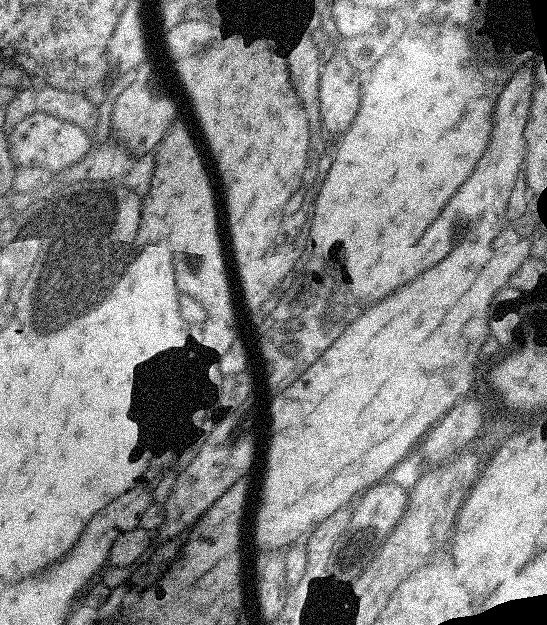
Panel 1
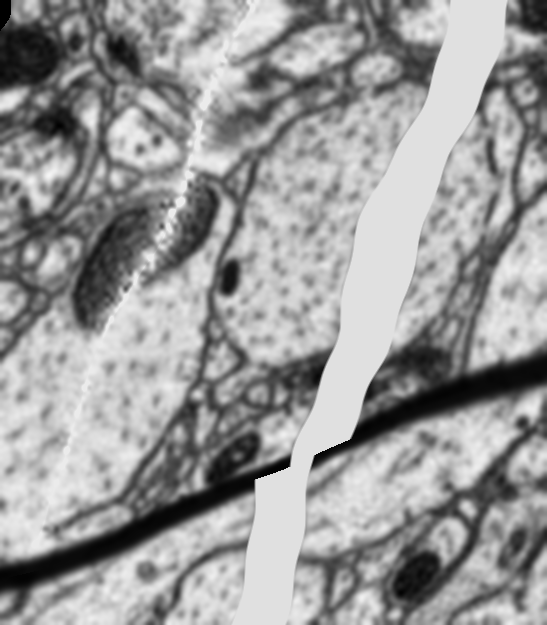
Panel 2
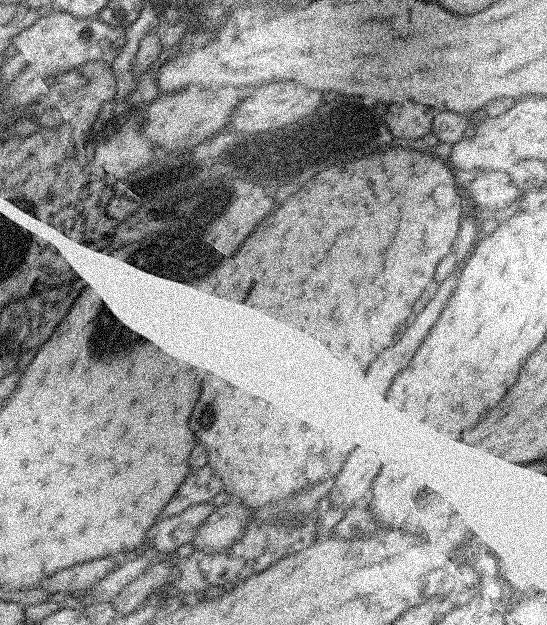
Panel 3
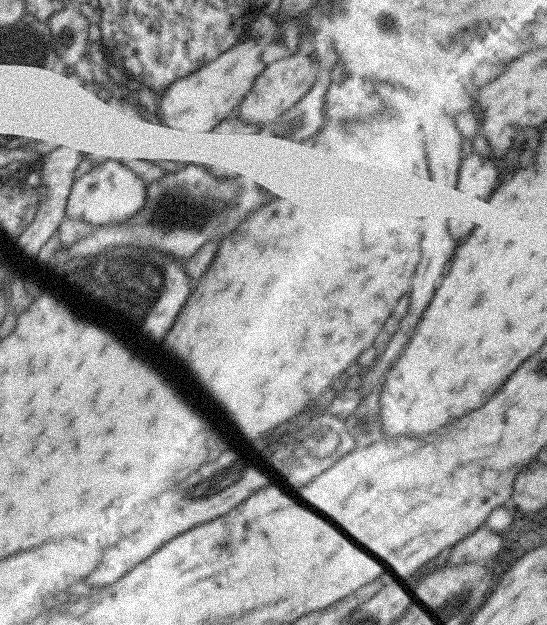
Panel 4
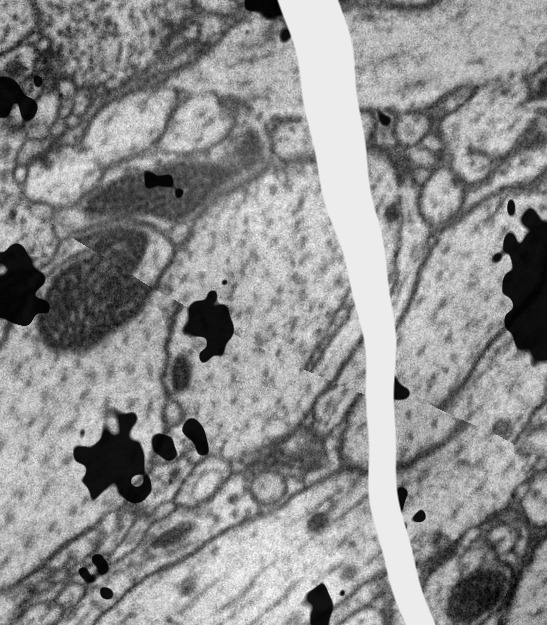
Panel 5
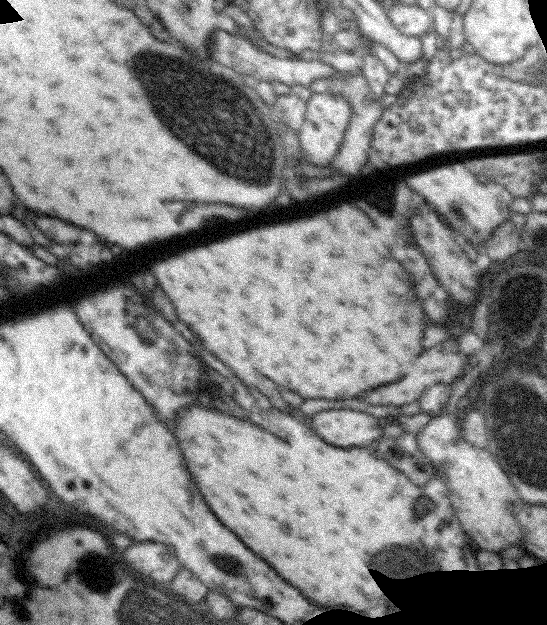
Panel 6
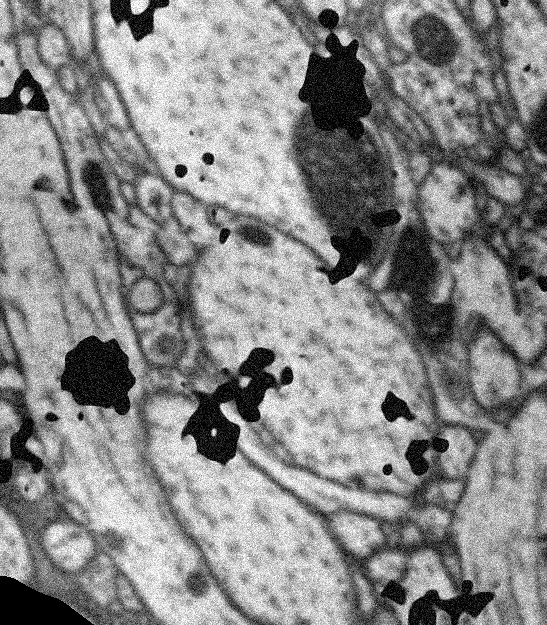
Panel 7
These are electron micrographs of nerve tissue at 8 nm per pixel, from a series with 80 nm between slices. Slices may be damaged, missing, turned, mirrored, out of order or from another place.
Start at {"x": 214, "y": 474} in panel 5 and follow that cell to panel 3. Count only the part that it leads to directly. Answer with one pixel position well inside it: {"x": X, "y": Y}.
{"x": 226, "y": 525}

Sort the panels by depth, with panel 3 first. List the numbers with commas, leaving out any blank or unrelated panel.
3, 5, 7, 4, 2, 1, 6

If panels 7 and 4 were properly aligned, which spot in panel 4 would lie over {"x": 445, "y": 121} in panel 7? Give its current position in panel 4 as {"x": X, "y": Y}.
{"x": 17, "y": 217}

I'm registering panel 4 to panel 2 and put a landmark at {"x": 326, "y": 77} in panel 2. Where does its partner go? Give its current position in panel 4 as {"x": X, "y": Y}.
{"x": 295, "y": 106}

